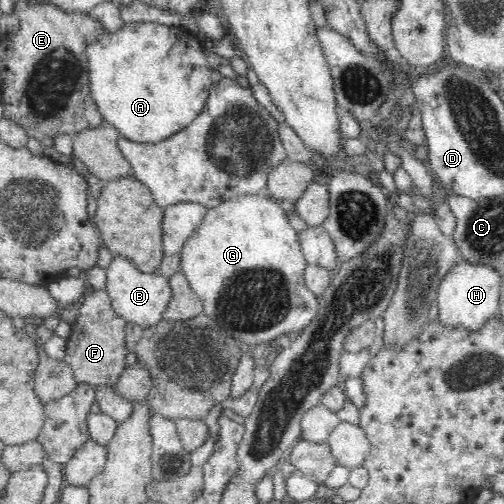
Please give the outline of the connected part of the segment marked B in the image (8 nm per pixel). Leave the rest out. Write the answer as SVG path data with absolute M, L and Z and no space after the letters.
M114 254L106 269L109 297L112 309L124 321L142 326L153 327L162 323L173 295L169 279L158 272L142 272L129 258Z

